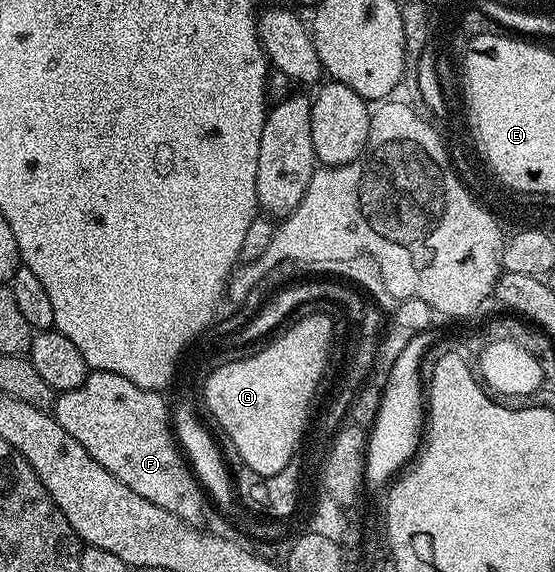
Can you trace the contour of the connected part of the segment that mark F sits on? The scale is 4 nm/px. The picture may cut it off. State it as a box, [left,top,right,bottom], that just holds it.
[53,370,205,519]

